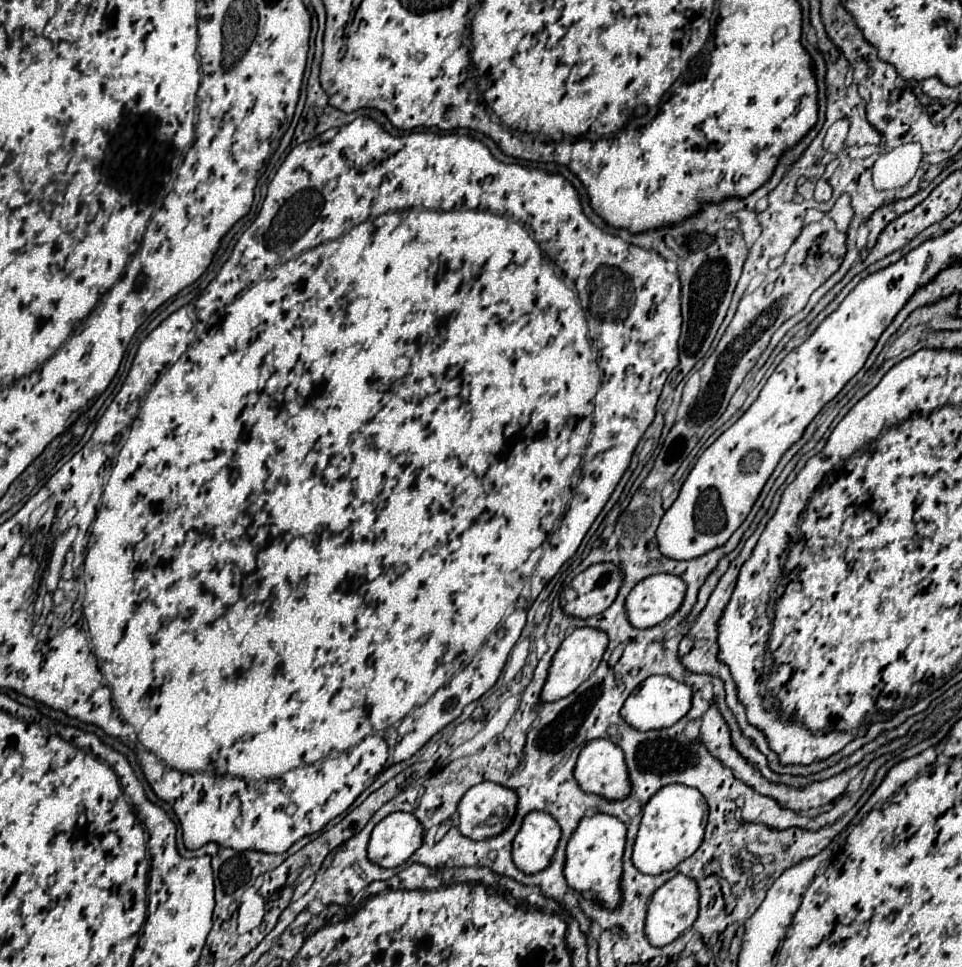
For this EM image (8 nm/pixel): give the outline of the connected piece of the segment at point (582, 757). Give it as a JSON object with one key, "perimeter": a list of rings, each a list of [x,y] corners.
{"perimeter":[[[593,739],[581,749],[577,765],[575,765],[575,779],[585,793],[599,795],[607,801],[621,801],[629,797],[631,793],[631,781],[629,781],[629,769],[625,763],[625,755],[609,739]]]}

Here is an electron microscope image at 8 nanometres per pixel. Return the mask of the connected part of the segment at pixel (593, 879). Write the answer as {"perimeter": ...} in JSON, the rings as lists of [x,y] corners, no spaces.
{"perimeter":[[[595,813],[591,817],[583,817],[575,833],[567,843],[567,863],[565,863],[565,879],[575,891],[591,891],[593,901],[601,907],[615,911],[621,901],[621,875],[623,875],[623,851],[627,841],[625,825],[611,815]]]}

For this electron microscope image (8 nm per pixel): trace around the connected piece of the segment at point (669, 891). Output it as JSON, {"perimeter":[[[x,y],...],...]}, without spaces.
{"perimeter":[[[677,873],[663,887],[659,887],[649,901],[647,921],[645,921],[645,933],[647,933],[649,943],[653,947],[665,947],[673,943],[681,933],[691,929],[691,925],[697,919],[697,913],[699,913],[699,887],[695,879]]]}

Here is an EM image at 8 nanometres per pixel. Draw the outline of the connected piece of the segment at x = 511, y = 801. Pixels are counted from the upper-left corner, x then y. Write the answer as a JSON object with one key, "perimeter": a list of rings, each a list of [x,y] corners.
{"perimeter":[[[483,781],[471,787],[459,803],[459,809],[457,809],[459,811],[459,831],[473,841],[483,841],[483,839],[501,835],[511,825],[515,811],[517,811],[517,803],[519,803],[519,797],[513,789],[507,789],[499,783]]]}

